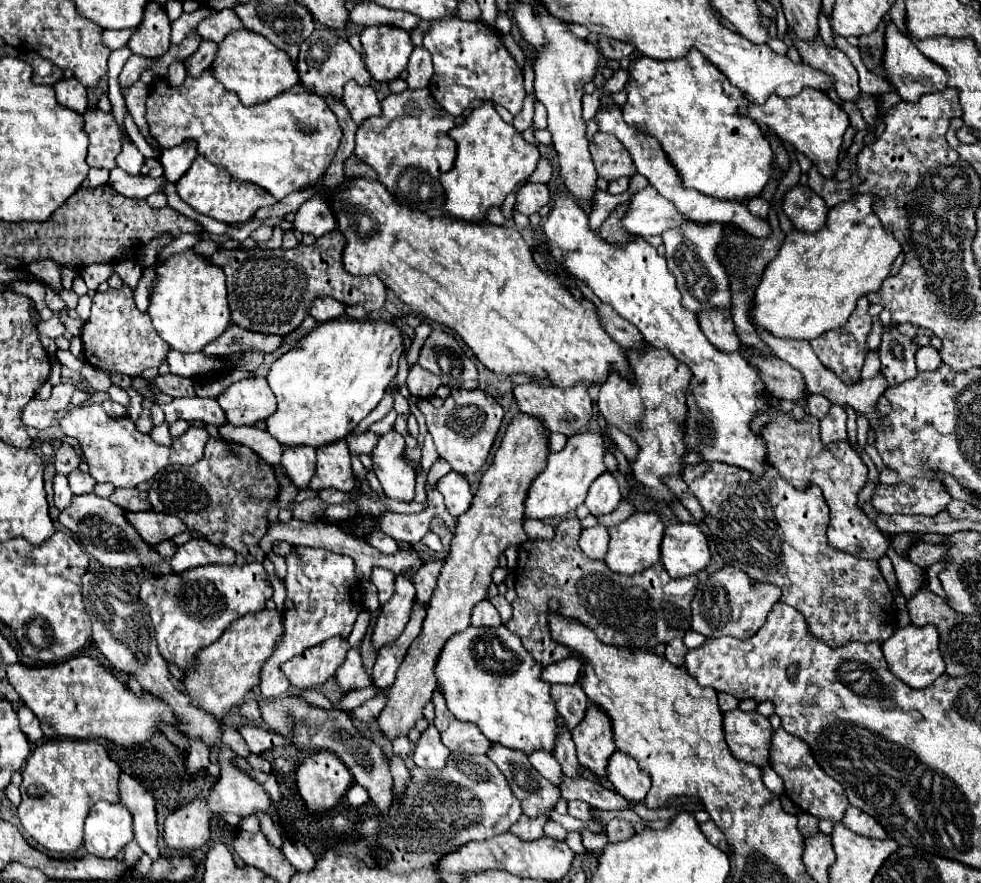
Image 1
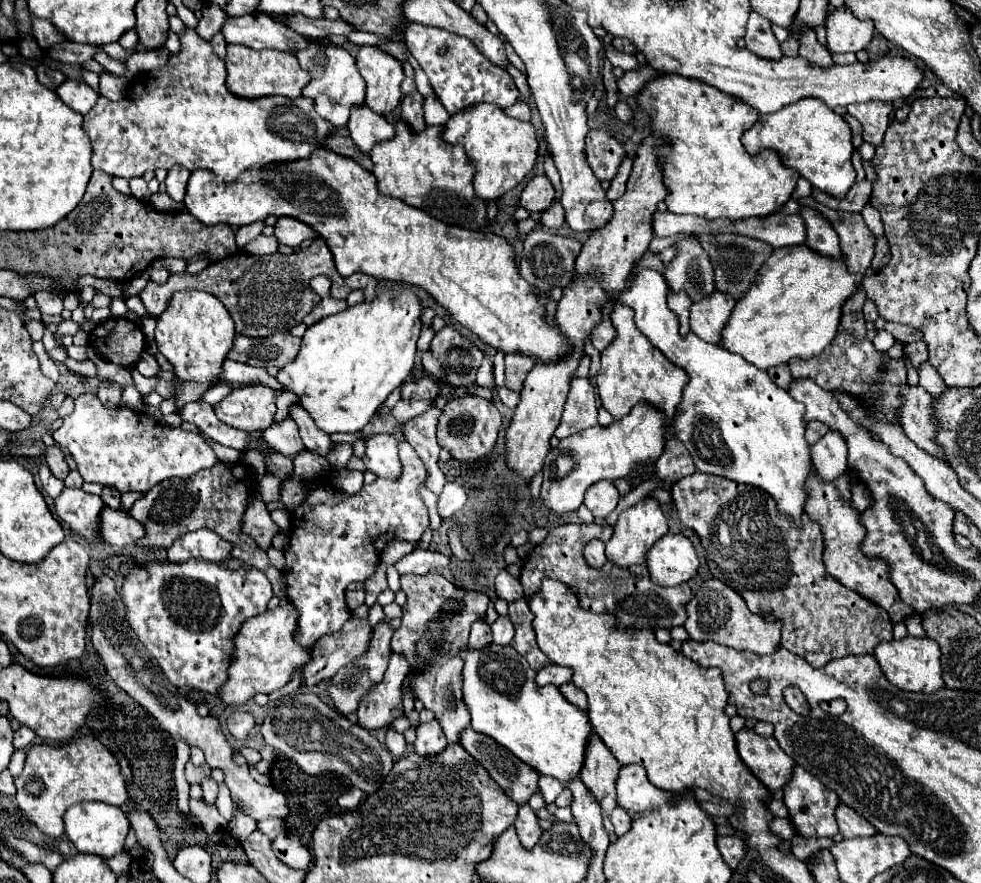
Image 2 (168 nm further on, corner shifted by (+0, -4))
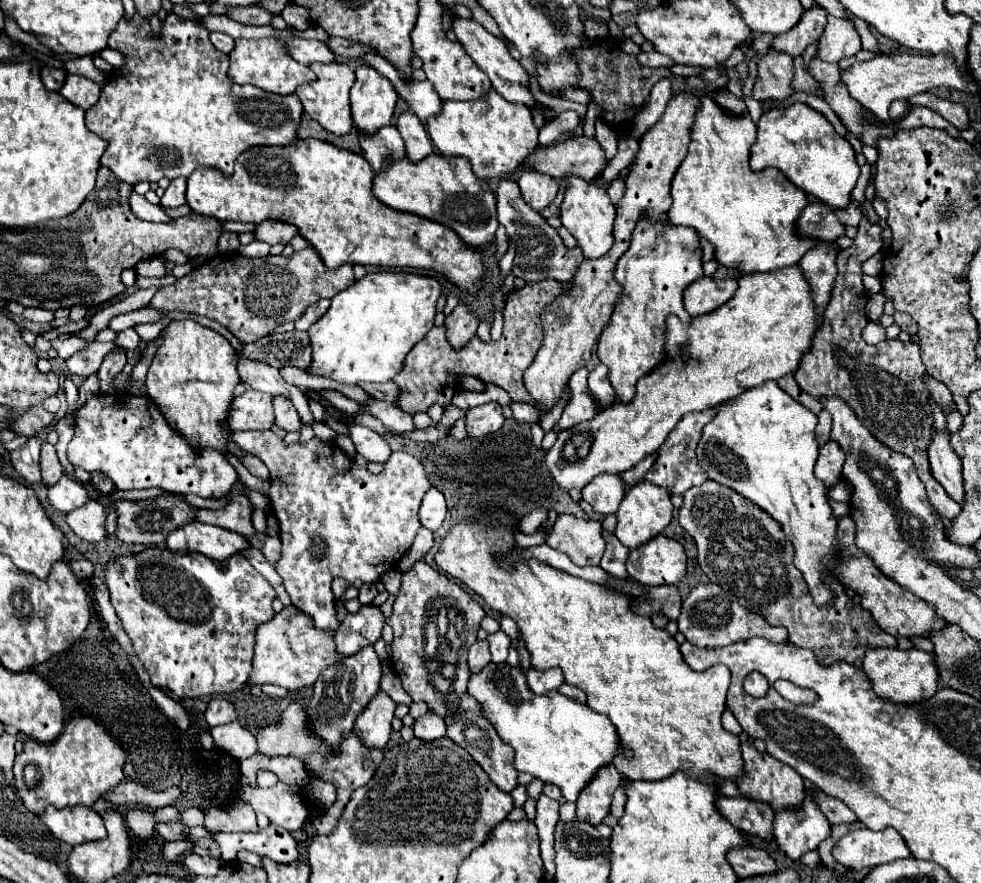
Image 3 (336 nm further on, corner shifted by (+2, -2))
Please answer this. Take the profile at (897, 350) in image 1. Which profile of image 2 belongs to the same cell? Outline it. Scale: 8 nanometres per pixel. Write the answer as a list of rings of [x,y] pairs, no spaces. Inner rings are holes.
[[[904,385],[904,405],[900,405],[900,425],[904,433],[934,457],[942,451],[934,443],[934,415],[930,409],[930,393],[920,385]]]

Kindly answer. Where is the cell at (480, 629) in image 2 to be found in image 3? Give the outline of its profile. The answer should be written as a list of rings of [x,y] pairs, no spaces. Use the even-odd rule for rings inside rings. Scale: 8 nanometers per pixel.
[[[476,641],[472,647],[468,647],[468,667],[472,673],[482,671],[490,663],[490,651],[486,641]]]

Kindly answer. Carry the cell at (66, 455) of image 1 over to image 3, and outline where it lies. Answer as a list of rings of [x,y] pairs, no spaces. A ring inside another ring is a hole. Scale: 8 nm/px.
[[[44,443],[40,453],[40,471],[42,471],[42,485],[50,487],[62,477],[62,465],[56,457],[56,449],[50,443]]]

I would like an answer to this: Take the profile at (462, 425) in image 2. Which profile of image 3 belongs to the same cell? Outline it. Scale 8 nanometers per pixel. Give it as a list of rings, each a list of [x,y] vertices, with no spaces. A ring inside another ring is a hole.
[[[486,403],[480,407],[468,409],[464,419],[466,419],[466,429],[468,429],[470,437],[482,437],[482,435],[496,433],[504,423],[502,405]]]

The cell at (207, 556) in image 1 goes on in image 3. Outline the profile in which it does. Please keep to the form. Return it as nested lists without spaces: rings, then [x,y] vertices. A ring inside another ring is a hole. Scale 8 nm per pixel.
[[[198,521],[186,523],[186,527],[172,531],[166,539],[166,545],[170,551],[198,551],[214,561],[224,561],[230,555],[238,555],[250,549],[250,541],[244,535],[236,535],[234,531]]]

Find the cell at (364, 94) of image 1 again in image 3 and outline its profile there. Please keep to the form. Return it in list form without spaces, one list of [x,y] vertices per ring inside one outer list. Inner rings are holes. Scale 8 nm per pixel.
[[[392,125],[382,127],[376,135],[360,135],[360,147],[364,149],[364,157],[372,165],[374,173],[380,173],[394,161],[406,157],[404,141]]]

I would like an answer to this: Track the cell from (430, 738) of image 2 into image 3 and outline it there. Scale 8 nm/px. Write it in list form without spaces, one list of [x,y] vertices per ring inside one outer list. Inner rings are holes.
[[[428,711],[426,715],[418,717],[416,723],[414,723],[414,735],[418,739],[424,739],[424,741],[432,741],[432,739],[440,739],[446,735],[446,725],[444,725],[444,719],[434,715],[432,711]]]

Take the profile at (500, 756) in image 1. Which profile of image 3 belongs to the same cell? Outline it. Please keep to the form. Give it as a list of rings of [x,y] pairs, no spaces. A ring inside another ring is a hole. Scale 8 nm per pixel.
[[[466,691],[466,695],[458,701],[458,707],[454,709],[454,715],[446,717],[446,735],[460,747],[464,747],[476,761],[478,765],[490,775],[490,779],[494,781],[494,785],[506,793],[510,793],[514,789],[514,785],[518,783],[518,771],[514,769],[512,761],[514,761],[514,753],[510,751],[510,747],[506,747],[506,743],[502,743],[502,739],[498,739],[498,733],[494,731],[494,725],[482,715],[482,705]]]

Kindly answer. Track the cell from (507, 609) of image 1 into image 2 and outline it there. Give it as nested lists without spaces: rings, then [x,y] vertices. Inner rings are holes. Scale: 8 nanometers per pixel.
[[[500,615],[494,623],[492,623],[492,635],[494,635],[494,641],[498,645],[510,645],[512,643],[512,637],[514,637],[514,625],[510,621],[508,615]]]

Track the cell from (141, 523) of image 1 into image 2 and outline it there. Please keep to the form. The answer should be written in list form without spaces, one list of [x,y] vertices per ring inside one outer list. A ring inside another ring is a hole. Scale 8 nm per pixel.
[[[106,507],[100,519],[100,533],[108,545],[124,549],[126,545],[134,545],[138,539],[144,537],[144,527],[136,519],[132,519],[128,511],[116,511]]]

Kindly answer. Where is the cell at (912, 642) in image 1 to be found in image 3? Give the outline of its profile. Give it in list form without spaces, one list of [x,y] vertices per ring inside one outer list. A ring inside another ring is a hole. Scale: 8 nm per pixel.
[[[868,649],[862,669],[870,679],[874,693],[878,693],[880,699],[894,705],[914,705],[930,699],[938,691],[938,671],[932,661],[932,655],[920,649],[910,649],[910,651]]]

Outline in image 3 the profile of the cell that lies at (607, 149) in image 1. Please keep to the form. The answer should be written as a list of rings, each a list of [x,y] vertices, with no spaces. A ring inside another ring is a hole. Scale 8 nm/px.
[[[576,137],[566,139],[556,145],[536,147],[528,159],[522,161],[522,171],[540,171],[550,177],[562,179],[568,175],[578,175],[582,179],[596,179],[606,167],[604,151],[596,139]]]

